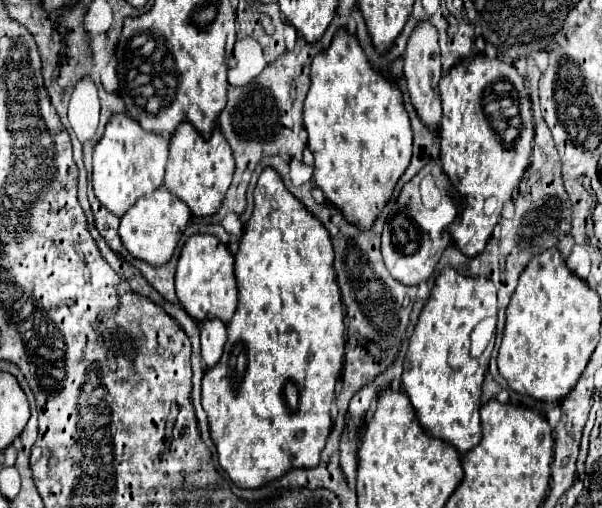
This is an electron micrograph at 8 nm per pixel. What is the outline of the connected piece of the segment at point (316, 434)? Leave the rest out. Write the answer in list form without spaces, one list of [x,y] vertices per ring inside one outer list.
[[[265,168],[259,176],[259,182],[255,186],[255,208],[253,216],[247,224],[247,230],[243,232],[239,252],[235,256],[235,276],[237,276],[237,288],[239,288],[239,306],[231,322],[227,324],[227,342],[221,360],[209,368],[203,376],[203,390],[201,390],[201,402],[203,410],[207,412],[207,422],[211,430],[211,438],[217,446],[219,464],[229,474],[229,478],[239,488],[261,488],[281,476],[285,476],[293,468],[315,468],[319,464],[319,454],[325,448],[327,436],[331,432],[331,404],[335,400],[335,386],[343,372],[343,352],[345,352],[345,308],[341,302],[341,292],[335,280],[333,272],[333,246],[331,238],[327,236],[327,228],[291,196],[291,192],[285,188],[283,180],[273,168]]]

